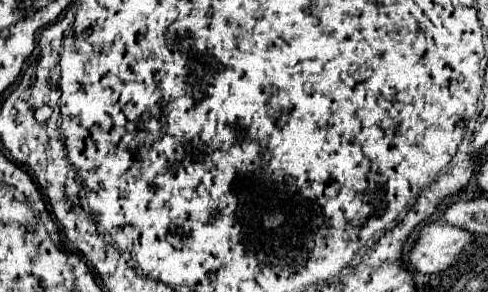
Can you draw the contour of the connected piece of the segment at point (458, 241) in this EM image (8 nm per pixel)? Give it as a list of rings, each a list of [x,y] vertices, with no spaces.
[[[432,223],[420,229],[418,239],[408,255],[408,267],[418,273],[440,273],[472,243],[472,235],[464,229]]]

